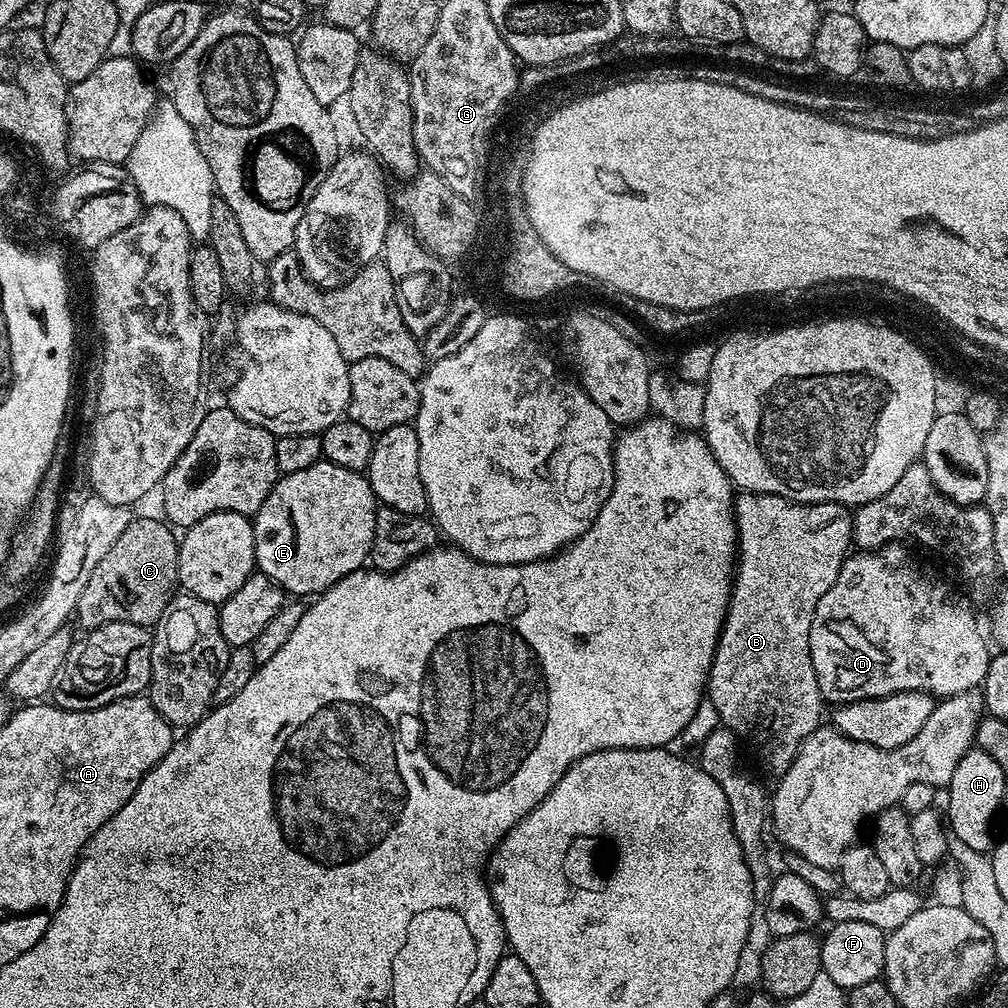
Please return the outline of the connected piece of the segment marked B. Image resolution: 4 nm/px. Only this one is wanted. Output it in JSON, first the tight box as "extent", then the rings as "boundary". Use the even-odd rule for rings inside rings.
{"extent":[706,491,854,774],"boundary":[[[741,491],[734,500],[734,515],[736,518],[736,542],[738,545],[738,555],[734,565],[734,579],[732,581],[732,597],[728,603],[728,613],[724,616],[724,625],[720,631],[720,641],[716,647],[716,653],[714,654],[714,662],[712,663],[712,669],[708,675],[708,686],[706,689],[707,699],[714,706],[714,710],[718,710],[720,715],[720,722],[723,727],[732,732],[732,735],[739,738],[741,741],[746,740],[747,744],[752,748],[757,758],[762,762],[763,766],[772,771],[775,774],[783,774],[786,769],[789,768],[790,762],[793,761],[797,754],[797,750],[800,748],[801,743],[806,737],[812,733],[815,728],[821,727],[822,720],[820,720],[820,704],[822,705],[822,697],[820,695],[820,687],[818,686],[818,678],[814,674],[814,662],[812,661],[812,651],[810,650],[810,626],[812,625],[812,619],[814,618],[814,610],[818,606],[818,602],[822,598],[822,594],[826,594],[826,590],[830,590],[830,586],[834,586],[834,582],[838,578],[840,573],[840,564],[836,562],[843,561],[845,557],[849,555],[850,545],[853,543],[854,537],[852,534],[852,522],[854,519],[853,513],[849,511],[845,505],[842,504],[802,504],[794,500],[788,500],[785,496],[775,496],[769,492],[746,492]]]}

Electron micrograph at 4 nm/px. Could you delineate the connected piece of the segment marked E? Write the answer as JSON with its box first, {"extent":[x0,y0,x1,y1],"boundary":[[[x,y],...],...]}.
{"extent":[252,459,378,598],"boundary":[[[320,459],[314,466],[306,466],[306,470],[298,470],[298,474],[281,475],[252,520],[256,568],[285,593],[292,595],[293,592],[296,595],[293,597],[312,598],[325,592],[346,578],[346,574],[361,571],[369,563],[377,507],[378,501],[368,484],[367,475],[351,472],[326,459]]]}

